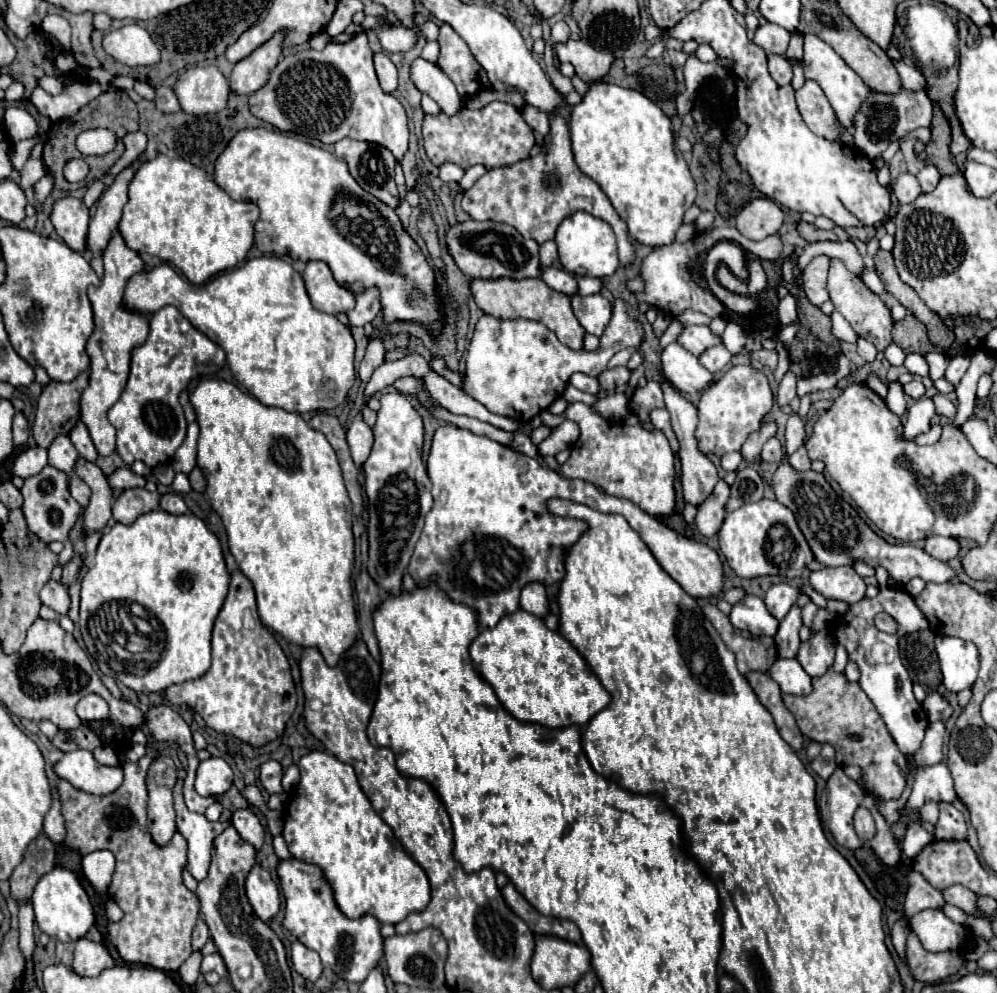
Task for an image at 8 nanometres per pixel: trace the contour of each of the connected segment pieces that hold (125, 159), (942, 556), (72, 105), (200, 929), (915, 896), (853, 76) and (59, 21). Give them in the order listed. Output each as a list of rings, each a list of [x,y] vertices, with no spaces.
[[[138,130],[138,132],[130,132],[124,136],[124,146],[126,152],[122,154],[122,158],[112,166],[112,174],[120,174],[126,166],[130,166],[134,160],[138,160],[138,156],[146,150],[146,134]]]
[[[930,536],[930,538],[926,538],[926,546],[924,546],[924,550],[926,550],[932,558],[946,562],[946,560],[950,560],[950,558],[954,558],[954,556],[958,554],[960,544],[958,544],[954,538]]]
[[[90,82],[90,84],[66,84],[64,92],[58,96],[50,96],[40,86],[34,88],[30,102],[38,108],[40,114],[48,116],[52,122],[64,120],[74,116],[80,108],[84,108],[88,102],[92,102],[96,96],[106,92],[106,84]]]
[[[200,918],[200,920],[196,922],[194,934],[192,934],[192,948],[194,948],[194,950],[200,950],[200,948],[206,944],[206,940],[208,940],[208,938],[210,938],[208,926],[206,926],[206,922]]]
[[[910,872],[908,882],[910,882],[910,888],[908,888],[906,902],[904,902],[904,910],[906,910],[908,918],[922,910],[928,910],[928,908],[940,910],[946,904],[942,892],[932,888],[918,872]]]
[[[804,34],[804,56],[802,56],[802,68],[804,68],[804,76],[808,80],[814,80],[820,84],[820,88],[824,90],[828,102],[832,104],[838,120],[850,128],[852,120],[862,104],[862,100],[866,100],[866,96],[870,94],[870,88],[860,80],[860,76],[818,36],[814,34]]]
[[[46,16],[42,22],[42,30],[54,36],[66,50],[70,46],[70,24],[60,16]]]

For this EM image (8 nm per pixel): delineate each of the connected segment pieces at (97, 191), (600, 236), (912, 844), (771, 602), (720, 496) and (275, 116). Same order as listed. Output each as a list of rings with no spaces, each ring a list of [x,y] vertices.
[[[96,180],[96,183],[89,186],[87,192],[84,195],[83,202],[88,208],[92,207],[95,202],[99,199],[102,192],[104,191],[104,183],[101,180]]]
[[[574,212],[572,216],[566,216],[562,224],[556,228],[554,238],[560,254],[560,262],[564,270],[568,270],[574,276],[612,276],[618,268],[618,252],[616,252],[616,236],[604,220],[598,220],[596,216],[590,216],[588,212]]]
[[[912,822],[908,824],[908,832],[906,832],[906,838],[904,838],[904,846],[902,846],[902,852],[906,858],[914,858],[926,844],[930,844],[934,840],[932,834],[928,834],[918,822]]]
[[[780,582],[780,584],[774,584],[774,586],[766,592],[764,604],[766,604],[766,608],[770,610],[770,614],[772,614],[776,620],[782,620],[782,618],[788,614],[790,606],[796,602],[796,598],[798,598],[798,590],[794,590],[794,588],[792,588],[790,584],[786,584],[786,582]]]
[[[718,480],[714,492],[698,506],[694,524],[702,536],[714,536],[720,530],[726,516],[724,504],[728,496],[730,496],[730,486],[724,480]]]
[[[366,32],[356,34],[346,44],[330,42],[322,52],[304,50],[304,52],[288,54],[272,70],[266,86],[262,86],[258,92],[254,92],[248,98],[248,102],[250,102],[250,112],[256,118],[260,118],[260,120],[272,124],[278,130],[284,130],[284,132],[304,134],[304,136],[316,138],[316,140],[320,140],[324,144],[334,144],[334,142],[338,142],[342,138],[376,142],[376,144],[386,146],[398,160],[408,150],[406,112],[404,112],[402,104],[394,96],[382,92],[382,88],[378,84],[378,78],[374,74],[372,50],[368,46]]]

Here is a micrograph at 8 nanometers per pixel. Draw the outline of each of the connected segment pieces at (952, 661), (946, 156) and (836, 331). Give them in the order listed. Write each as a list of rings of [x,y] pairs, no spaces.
[[[936,636],[936,654],[946,690],[960,692],[974,684],[980,658],[978,648],[972,642],[964,642],[952,636]]]
[[[934,102],[934,118],[932,118],[930,130],[932,130],[932,138],[926,144],[926,160],[934,164],[942,176],[956,174],[958,166],[954,164],[954,158],[948,148],[950,146],[950,126],[936,102]]]
[[[834,312],[830,318],[832,318],[832,334],[834,334],[840,342],[850,342],[850,344],[854,344],[854,342],[858,340],[856,332],[852,330],[852,326],[848,324],[848,320],[846,320],[842,314]]]

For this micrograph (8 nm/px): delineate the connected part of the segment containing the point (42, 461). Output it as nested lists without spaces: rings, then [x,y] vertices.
[[[26,448],[16,460],[14,460],[14,466],[12,466],[12,472],[20,478],[30,478],[30,476],[36,476],[38,472],[42,472],[42,468],[48,464],[48,450],[44,448]]]

